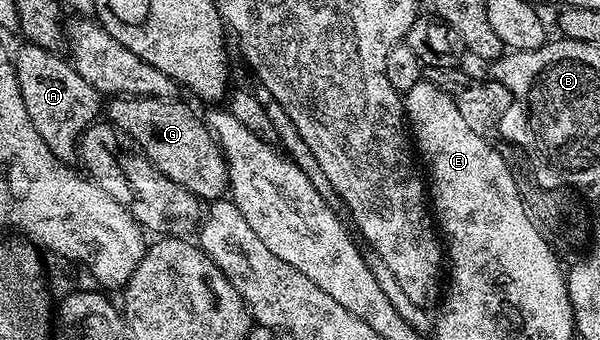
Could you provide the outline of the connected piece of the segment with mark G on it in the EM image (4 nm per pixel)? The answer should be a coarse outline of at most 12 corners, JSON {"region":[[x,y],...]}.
{"region":[[121,96],[105,116],[202,201],[229,188],[215,133],[182,99]]}

